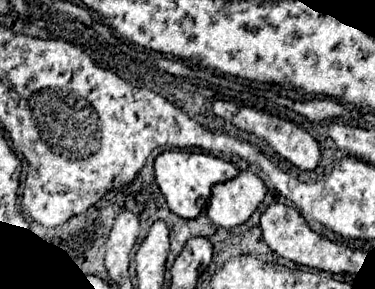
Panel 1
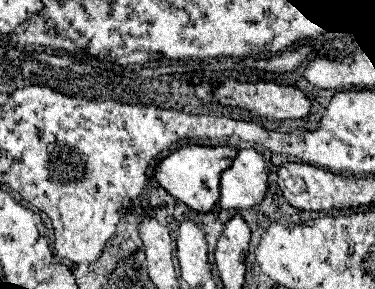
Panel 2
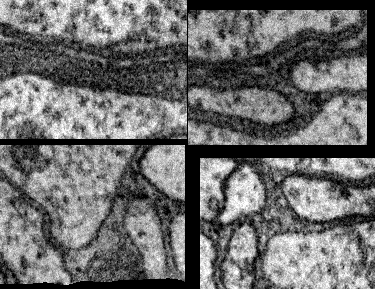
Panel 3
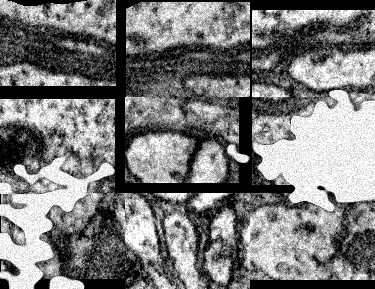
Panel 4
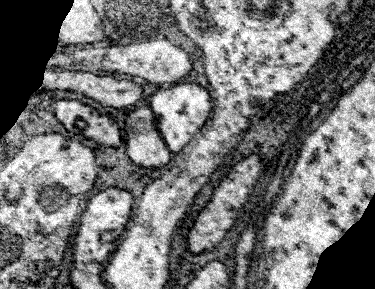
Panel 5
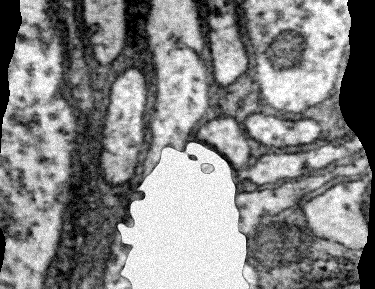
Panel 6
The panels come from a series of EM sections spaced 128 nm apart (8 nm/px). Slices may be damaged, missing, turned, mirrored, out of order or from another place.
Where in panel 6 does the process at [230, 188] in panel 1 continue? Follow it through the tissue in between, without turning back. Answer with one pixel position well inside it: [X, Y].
[229, 137]

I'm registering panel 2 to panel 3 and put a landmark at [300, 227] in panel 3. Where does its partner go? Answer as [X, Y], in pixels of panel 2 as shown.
[288, 214]

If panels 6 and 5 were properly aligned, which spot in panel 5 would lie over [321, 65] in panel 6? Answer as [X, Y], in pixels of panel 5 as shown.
[33, 160]

